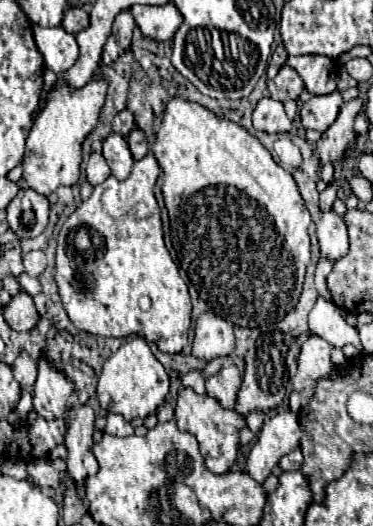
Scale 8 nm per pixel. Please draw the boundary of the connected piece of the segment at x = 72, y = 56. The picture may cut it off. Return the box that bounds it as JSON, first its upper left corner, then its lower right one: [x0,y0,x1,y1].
[33,26,79,74]

